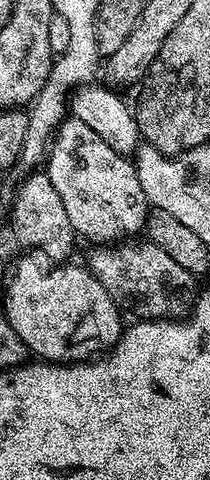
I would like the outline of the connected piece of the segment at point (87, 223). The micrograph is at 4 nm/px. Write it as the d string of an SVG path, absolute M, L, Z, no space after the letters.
M72 117L63 120L49 144L45 170L49 181L53 181L53 189L57 189L61 201L65 201L65 213L69 213L69 221L76 236L83 238L84 235L92 239L90 242L95 245L111 245L144 230L149 204L141 189L141 181L137 181L134 162L128 156L119 155L111 149L84 122Z

